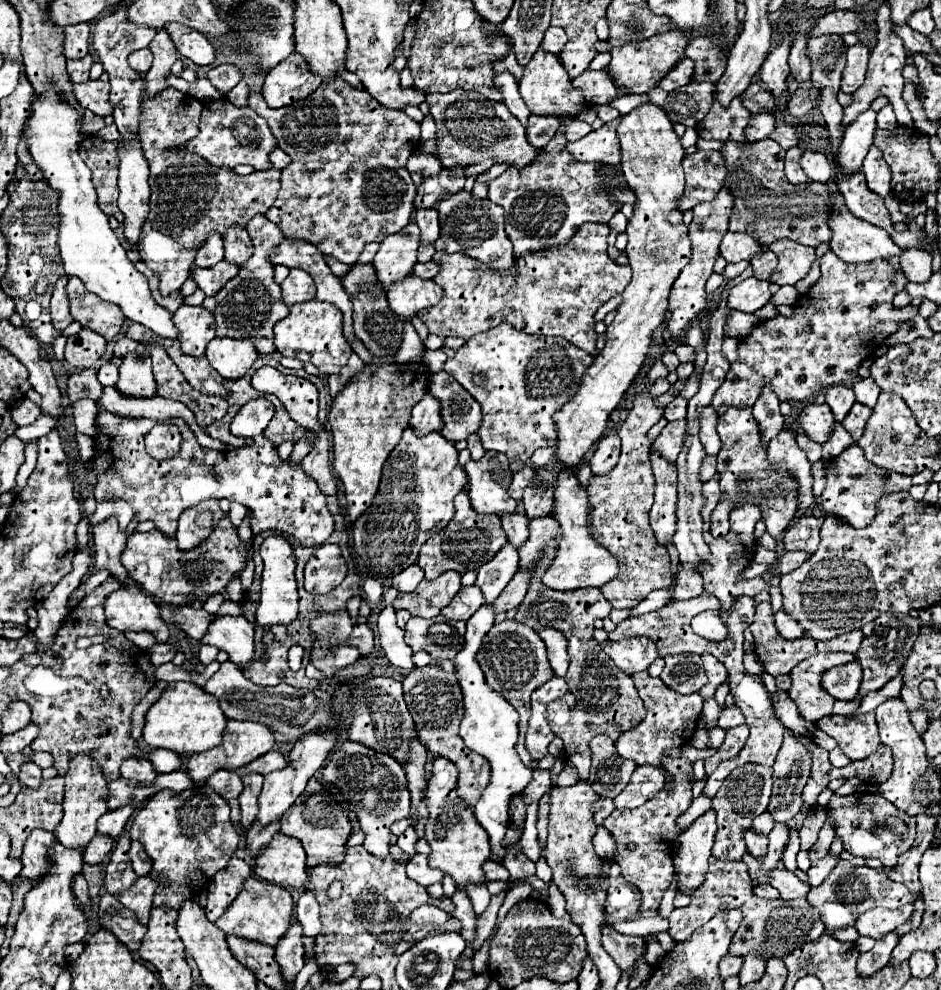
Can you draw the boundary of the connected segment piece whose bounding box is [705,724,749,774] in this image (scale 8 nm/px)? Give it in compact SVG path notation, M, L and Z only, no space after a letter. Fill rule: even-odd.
M745 724L727 730L727 738L725 738L721 750L717 750L711 758L705 760L705 770L707 770L707 774L713 774L713 770L715 770L723 760L729 760L729 758L737 756L737 752L741 752L741 748L745 746L747 736L749 736L749 728L747 728Z

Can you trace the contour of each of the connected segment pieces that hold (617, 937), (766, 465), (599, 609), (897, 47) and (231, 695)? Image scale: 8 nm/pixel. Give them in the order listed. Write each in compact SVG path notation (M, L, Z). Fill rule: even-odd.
M603 924L601 926L601 944L609 952L609 956L617 962L621 970L631 968L637 960L643 960L645 956L645 944L643 938L639 936L625 936L615 932L611 926Z
M729 408L725 416L719 416L717 432L721 436L721 450L717 454L717 474L721 484L721 502L711 512L713 536L727 534L727 520L733 510L733 498L753 498L753 504L761 508L767 532L777 538L783 534L797 514L797 480L789 472L777 472L767 460L767 448L761 442L761 430L751 410Z
M553 516L537 518L529 522L529 540L519 548L519 566L531 568L531 584L525 600L517 610L517 622L535 626L551 626L565 634L569 642L569 670L565 680L569 682L569 694L553 700L547 710L547 720L555 736L559 736L565 744L565 762L571 762L577 770L581 780L587 780L589 766L591 766L591 752L589 740L597 734L605 734L617 740L625 730L637 726L645 716L645 706L633 686L629 674L621 672L613 660L601 650L599 642L593 640L593 622L597 618L605 618L613 606L601 594L599 588L581 588L571 592L557 592L547 588L541 582L541 576L547 572L551 562L555 560L557 546L561 540L561 528Z
M883 2L883 6L879 8L877 12L877 26L879 26L879 42L877 46L873 48L871 52L871 58L869 58L869 66L867 66L867 76L865 76L865 82L863 86L859 86L855 92L853 92L853 102L843 110L843 120L841 120L841 126L847 128L849 124L853 124L857 120L857 116L865 110L869 110L871 102L877 98L877 96L887 96L891 100L891 104L897 108L897 122L901 126L913 126L913 120L911 120L911 112L907 108L907 104L903 102L901 98L901 92L903 92L903 76L901 76L901 70L905 66L905 48L903 48L903 40L891 32L893 28L893 22L891 22L891 8L887 2Z
M229 660L221 664L221 668L209 678L203 690L219 700L221 710L229 720L253 720L253 722L267 724L267 728L275 734L277 742L295 742L305 734L311 734L321 728L329 730L335 724L335 718L331 714L331 700L325 692L321 690L301 692L285 682L273 688L263 688L247 680L243 672Z

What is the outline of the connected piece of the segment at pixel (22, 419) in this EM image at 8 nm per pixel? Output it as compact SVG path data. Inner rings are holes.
M21 400L21 402L17 402L13 408L11 408L11 418L13 418L13 422L17 424L17 426L27 426L27 424L31 424L37 416L41 414L41 410L39 410L39 406L35 406L31 400Z

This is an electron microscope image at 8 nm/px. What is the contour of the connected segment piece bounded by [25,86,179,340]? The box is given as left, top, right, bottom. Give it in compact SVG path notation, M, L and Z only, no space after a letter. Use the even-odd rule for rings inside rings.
M49 86L49 90L35 98L29 120L25 122L25 138L29 140L29 150L43 172L51 188L61 194L59 202L59 248L67 276L77 276L87 292L97 294L101 300L117 304L125 318L147 326L153 334L161 338L179 338L179 330L173 324L169 310L159 306L149 290L147 278L135 270L129 262L125 248L113 234L107 216L97 204L97 194L91 182L91 170L79 156L79 142L83 140L79 132L79 114L61 100L61 94Z

